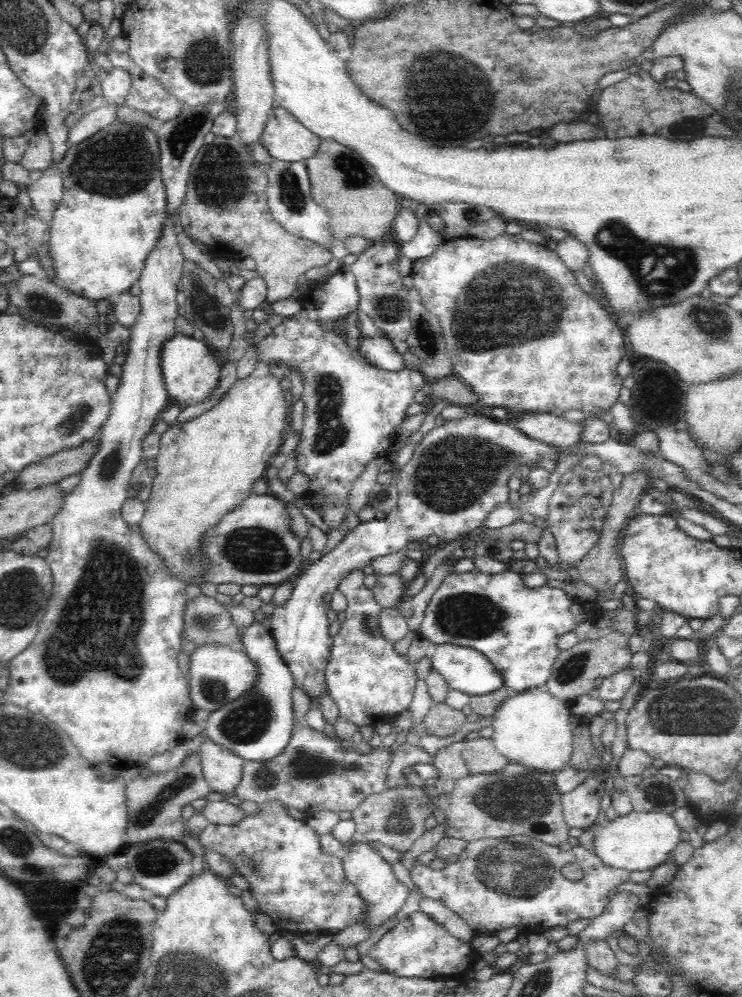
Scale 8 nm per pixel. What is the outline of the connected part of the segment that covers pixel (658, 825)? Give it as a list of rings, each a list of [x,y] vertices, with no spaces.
[[[633,811],[598,828],[592,852],[606,867],[624,869],[628,872],[652,871],[672,856],[680,842],[680,834],[682,832],[675,818],[668,814]]]

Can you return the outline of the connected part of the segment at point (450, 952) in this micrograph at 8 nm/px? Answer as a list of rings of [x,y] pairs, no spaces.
[[[421,910],[414,911],[385,933],[374,943],[368,956],[394,975],[422,979],[438,978],[443,981],[450,977],[459,978],[466,970],[472,968],[476,959],[470,946],[450,936],[441,924]]]

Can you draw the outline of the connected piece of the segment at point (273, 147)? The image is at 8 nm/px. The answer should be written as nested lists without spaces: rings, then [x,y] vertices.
[[[274,107],[264,127],[260,144],[278,160],[308,160],[317,153],[322,139],[284,107]]]

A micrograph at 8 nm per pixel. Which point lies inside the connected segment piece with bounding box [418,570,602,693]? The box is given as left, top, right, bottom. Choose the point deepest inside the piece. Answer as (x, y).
(517, 628)

